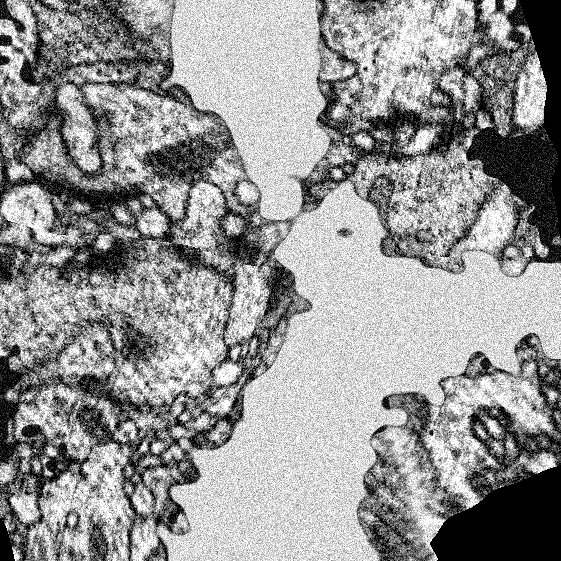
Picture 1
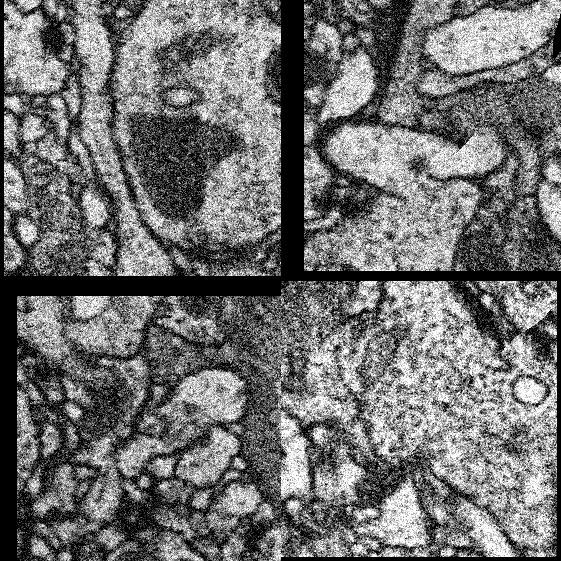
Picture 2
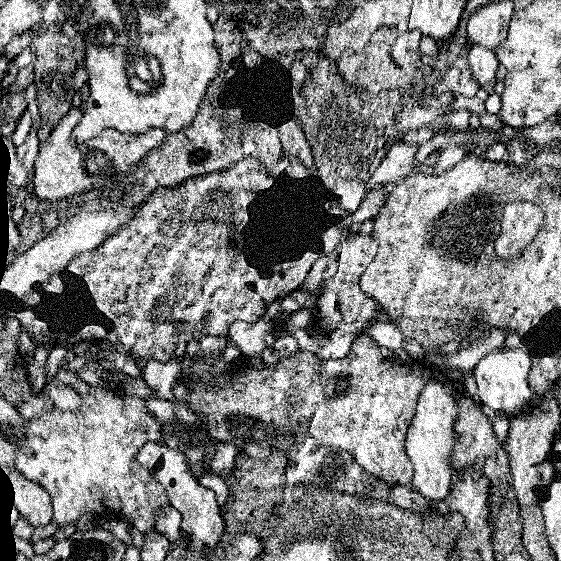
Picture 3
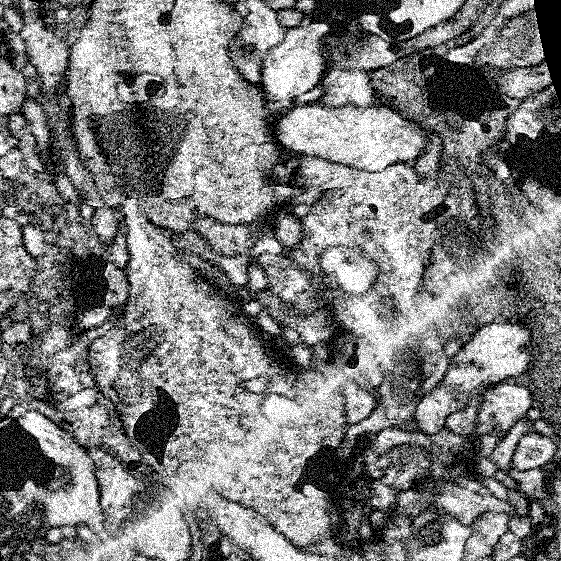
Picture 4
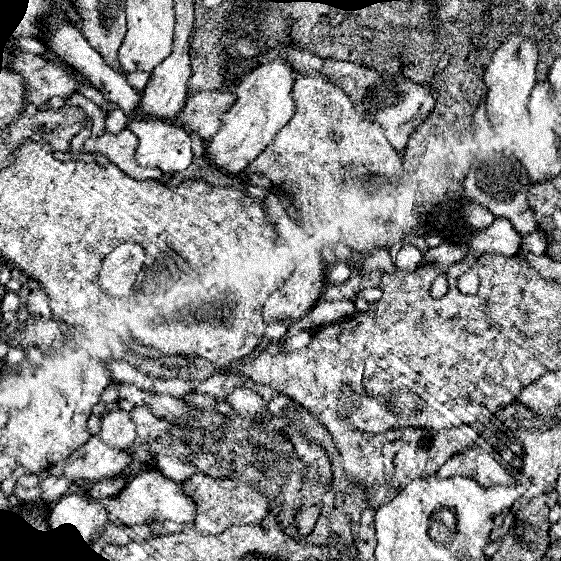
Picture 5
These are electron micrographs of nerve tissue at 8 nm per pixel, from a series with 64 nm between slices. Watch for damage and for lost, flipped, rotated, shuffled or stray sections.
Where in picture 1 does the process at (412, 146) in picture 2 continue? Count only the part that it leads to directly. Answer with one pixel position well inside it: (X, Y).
(78, 131)

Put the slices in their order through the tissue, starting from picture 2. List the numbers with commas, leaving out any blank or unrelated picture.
2, 4, 5, 3, 1

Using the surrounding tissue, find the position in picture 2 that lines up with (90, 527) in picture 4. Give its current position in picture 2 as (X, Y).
(304, 510)

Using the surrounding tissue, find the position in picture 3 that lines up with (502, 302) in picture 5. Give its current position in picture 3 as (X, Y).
(146, 313)

